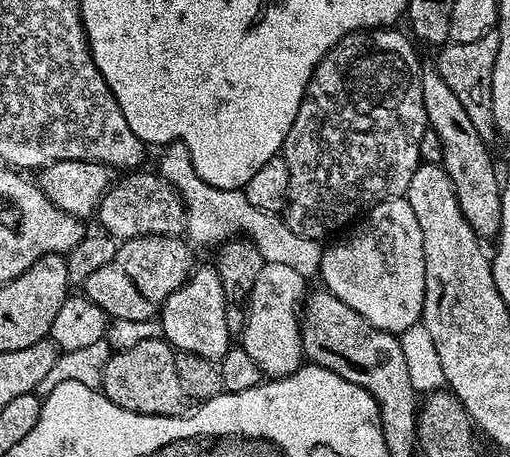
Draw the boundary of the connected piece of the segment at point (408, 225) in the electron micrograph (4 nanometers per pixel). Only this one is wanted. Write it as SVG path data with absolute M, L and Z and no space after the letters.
M391 197L364 214L357 227L346 241L322 255L320 284L351 311L359 311L382 334L404 334L420 322L423 311L425 256L419 219L404 197Z

